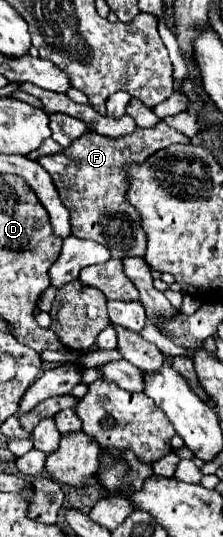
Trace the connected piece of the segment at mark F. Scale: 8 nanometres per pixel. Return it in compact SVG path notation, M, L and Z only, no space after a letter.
M165 121L157 123L151 129L135 129L135 133L119 137L119 139L111 139L111 137L103 137L99 133L85 133L83 137L75 139L69 147L63 149L63 153L55 153L55 155L47 155L39 159L39 165L51 175L59 197L63 201L63 205L69 209L71 213L71 233L79 239L93 239L97 243L103 243L109 251L111 257L115 259L125 259L125 257L143 257L145 255L145 231L141 227L141 219L139 219L139 211L135 211L135 207L131 207L131 203L127 201L125 193L129 187L129 165L139 165L143 163L151 153L165 149L173 143L187 143L189 139L175 131L173 127L169 127Z

